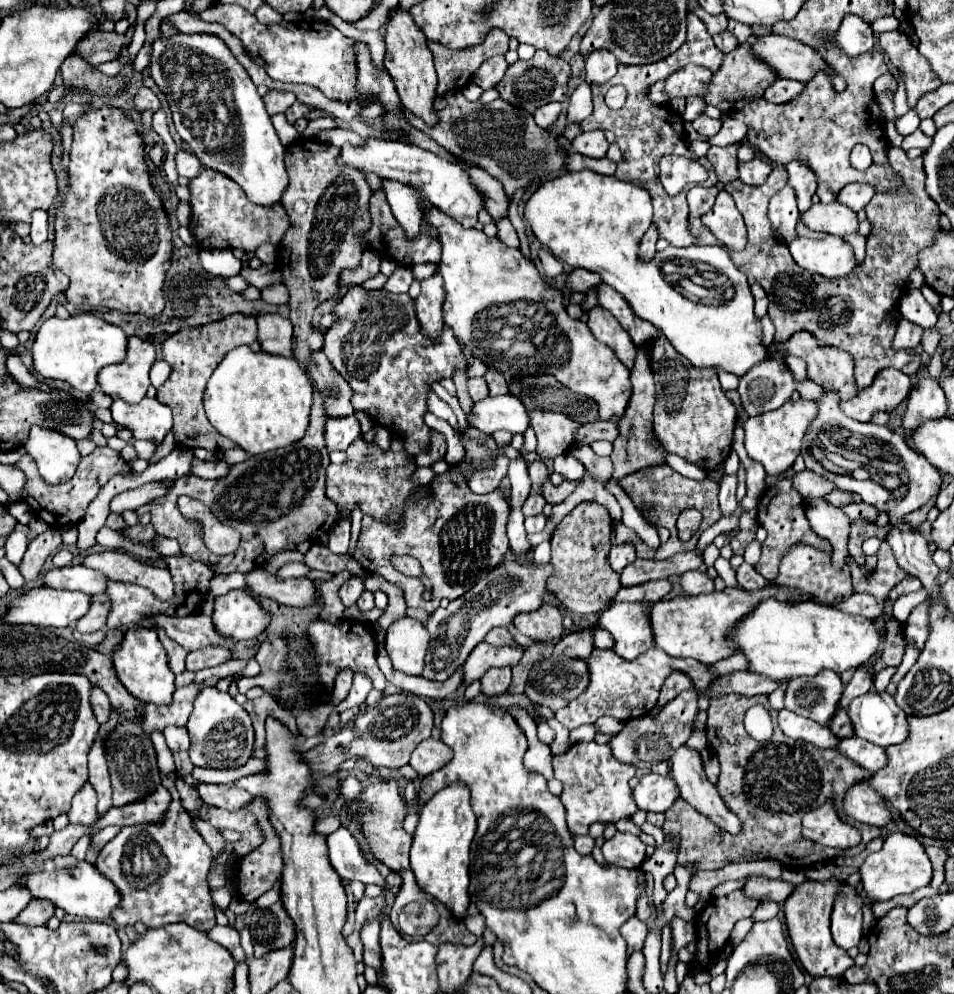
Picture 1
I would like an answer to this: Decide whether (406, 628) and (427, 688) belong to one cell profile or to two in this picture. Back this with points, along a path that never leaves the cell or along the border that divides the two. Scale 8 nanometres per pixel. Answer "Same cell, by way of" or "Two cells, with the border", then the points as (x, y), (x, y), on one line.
Two cells, with the border (385, 647), (386, 652), (388, 653), (390, 660), (392, 661), (392, 666), (394, 667), (394, 670), (397, 670), (398, 672), (410, 676), (422, 676)

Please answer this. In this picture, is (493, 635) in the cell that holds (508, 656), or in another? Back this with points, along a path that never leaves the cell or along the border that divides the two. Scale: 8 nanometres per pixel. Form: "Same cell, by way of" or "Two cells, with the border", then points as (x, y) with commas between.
Two cells, with the border (485, 641), (488, 642), (488, 644), (497, 647), (515, 646), (517, 648), (520, 648)

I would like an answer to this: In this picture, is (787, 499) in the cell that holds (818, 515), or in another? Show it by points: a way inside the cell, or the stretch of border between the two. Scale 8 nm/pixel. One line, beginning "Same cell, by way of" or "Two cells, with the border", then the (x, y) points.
Two cells, with the border (807, 503), (805, 513), (810, 526), (820, 538), (831, 541), (833, 544), (833, 554), (831, 555)

